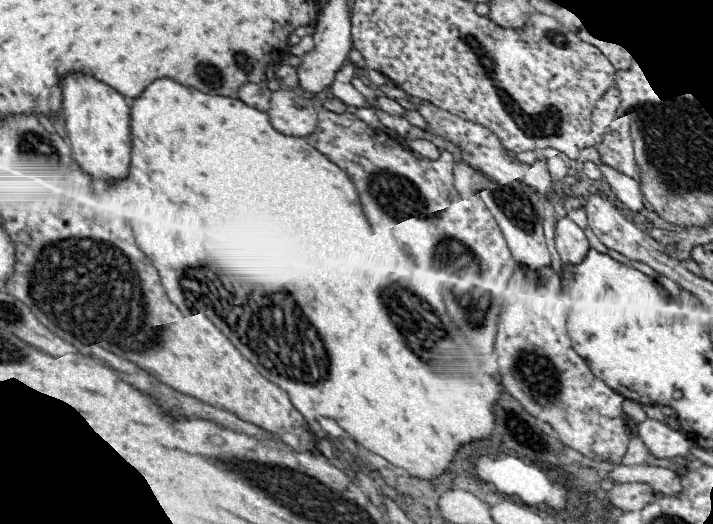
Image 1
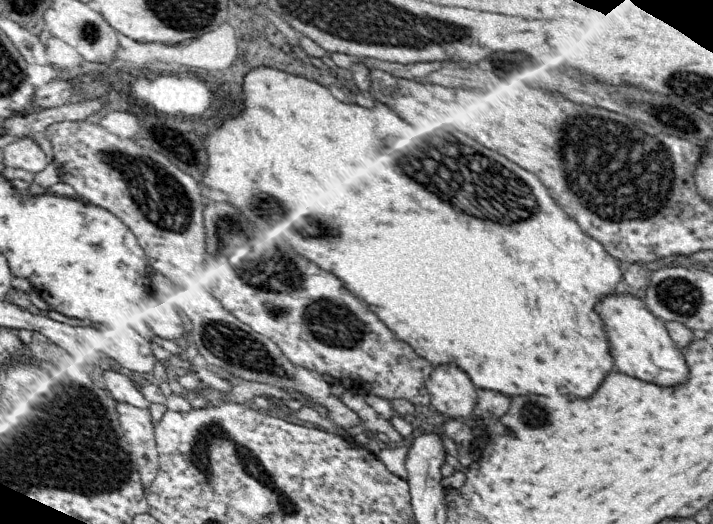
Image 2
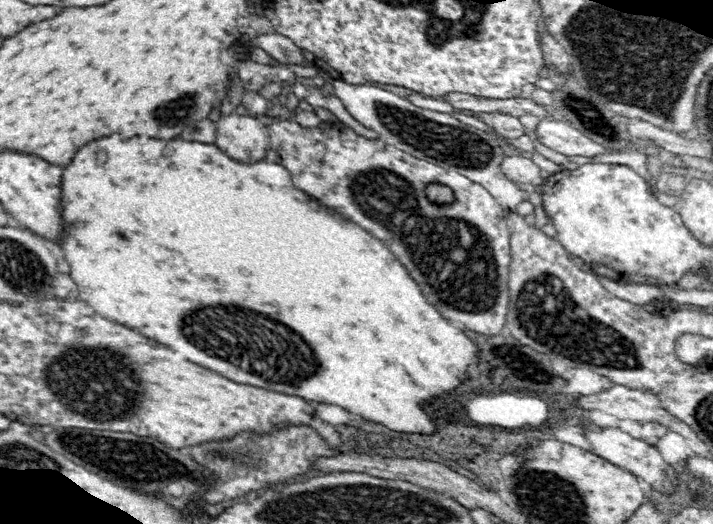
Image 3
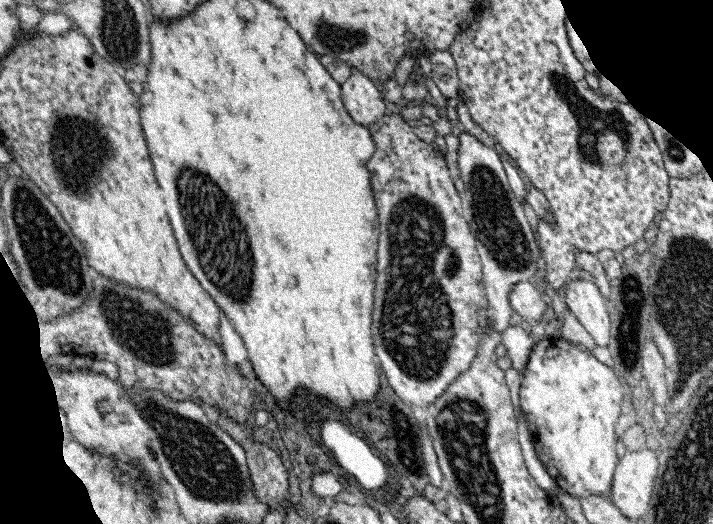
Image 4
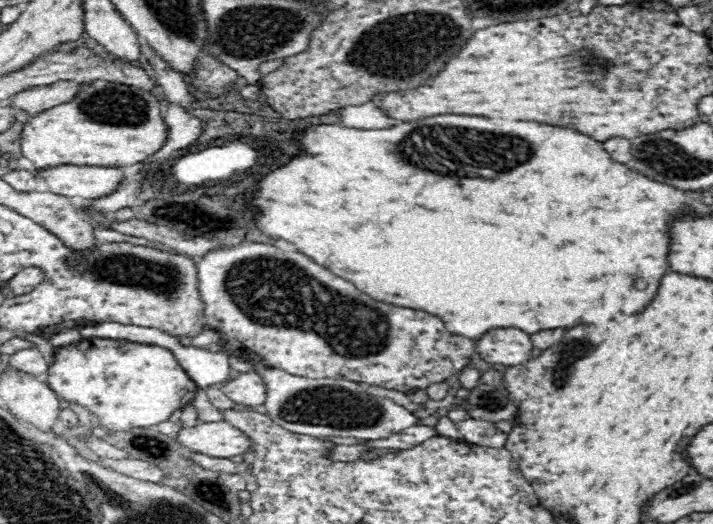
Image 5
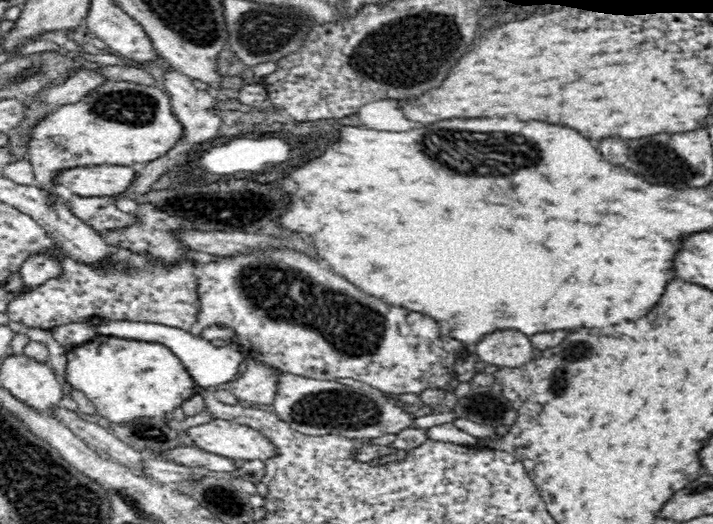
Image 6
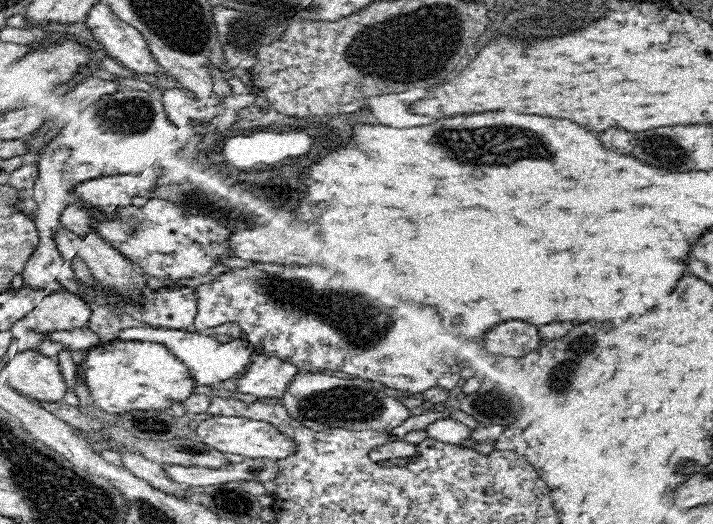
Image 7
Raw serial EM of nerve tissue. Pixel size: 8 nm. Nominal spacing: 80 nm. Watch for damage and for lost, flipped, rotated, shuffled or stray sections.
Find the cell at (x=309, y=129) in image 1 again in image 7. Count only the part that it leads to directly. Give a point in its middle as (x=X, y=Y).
(x=513, y=339)

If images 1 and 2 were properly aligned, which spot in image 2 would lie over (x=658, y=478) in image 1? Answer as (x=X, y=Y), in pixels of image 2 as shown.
(x=15, y=123)

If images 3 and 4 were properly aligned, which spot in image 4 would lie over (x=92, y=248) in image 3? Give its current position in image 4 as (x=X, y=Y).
(x=183, y=75)

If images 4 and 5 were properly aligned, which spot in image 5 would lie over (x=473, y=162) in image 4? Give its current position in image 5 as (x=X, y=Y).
(x=391, y=415)

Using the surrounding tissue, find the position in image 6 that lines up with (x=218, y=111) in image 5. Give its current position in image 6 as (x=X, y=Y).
(x=225, y=109)

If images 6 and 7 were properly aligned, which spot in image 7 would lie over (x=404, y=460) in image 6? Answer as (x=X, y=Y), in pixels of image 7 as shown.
(x=407, y=457)

